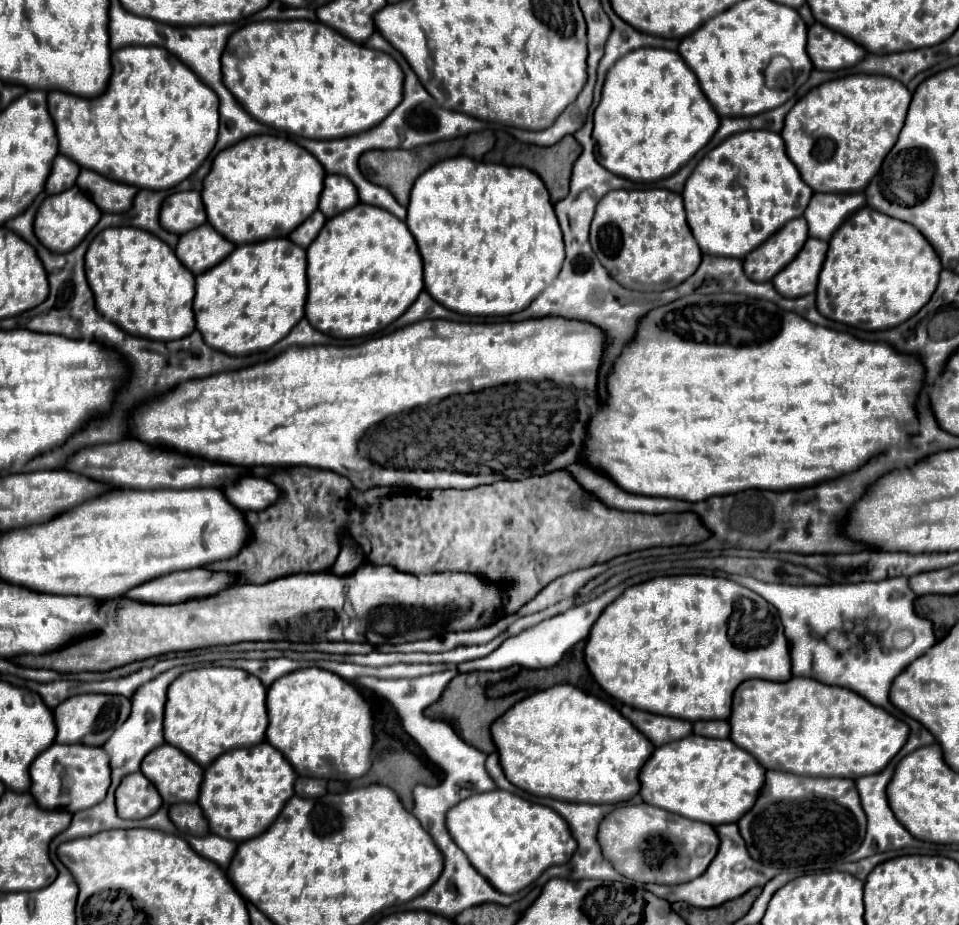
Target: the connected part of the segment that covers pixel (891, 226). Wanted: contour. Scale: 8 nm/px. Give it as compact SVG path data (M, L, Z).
M869 206L855 212L829 240L829 252L823 262L819 284L817 284L817 308L819 312L835 322L859 328L859 330L885 330L903 324L917 314L931 298L937 288L941 262L933 252L933 246L913 228L897 218L889 218Z

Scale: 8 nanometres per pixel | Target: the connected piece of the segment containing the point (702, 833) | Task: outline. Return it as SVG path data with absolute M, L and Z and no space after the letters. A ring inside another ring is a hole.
M649 804L619 806L611 810L597 828L597 842L603 858L609 860L621 876L633 882L667 886L683 884L701 876L701 872L705 872L719 848L719 840L711 824L681 818ZM699 844L709 846L709 852L705 856L697 856Z

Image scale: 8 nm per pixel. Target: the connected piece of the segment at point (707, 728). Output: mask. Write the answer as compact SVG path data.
M697 720L691 726L693 726L693 734L713 736L713 738L729 736L729 724L725 720Z

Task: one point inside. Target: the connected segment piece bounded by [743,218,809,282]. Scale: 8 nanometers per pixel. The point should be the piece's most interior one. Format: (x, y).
(763, 263)

